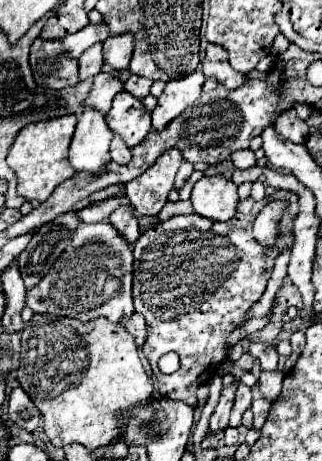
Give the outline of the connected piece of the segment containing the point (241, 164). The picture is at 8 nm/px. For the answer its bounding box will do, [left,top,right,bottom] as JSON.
[231,148,255,170]

